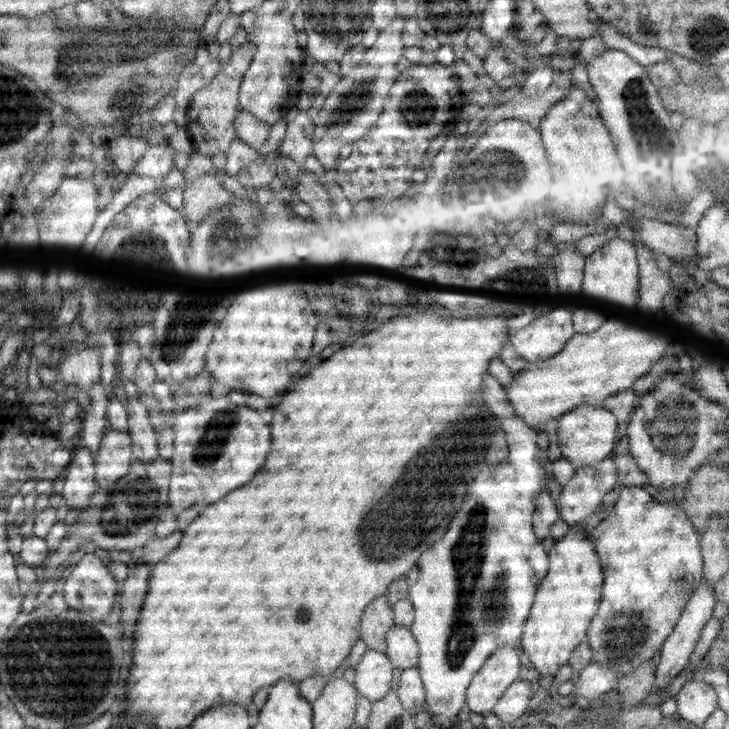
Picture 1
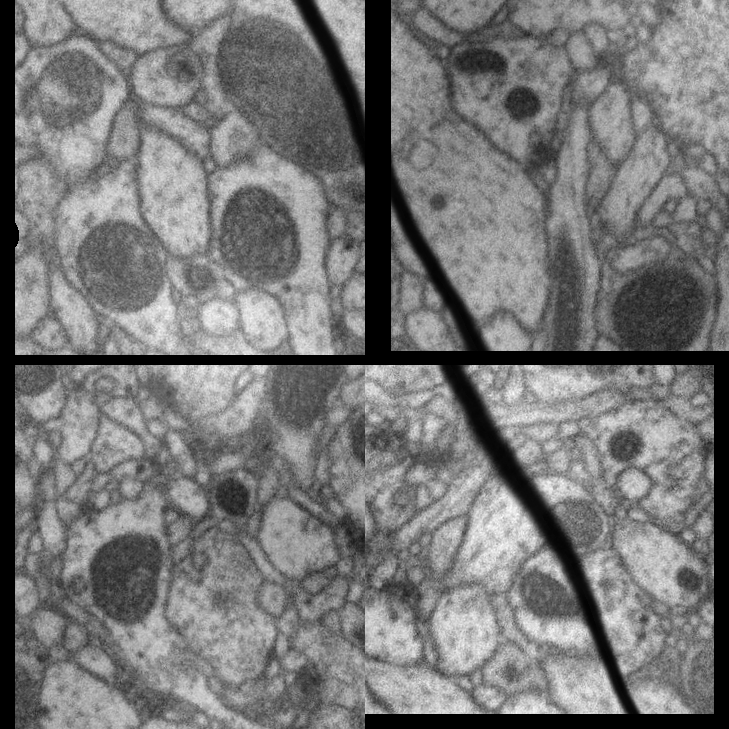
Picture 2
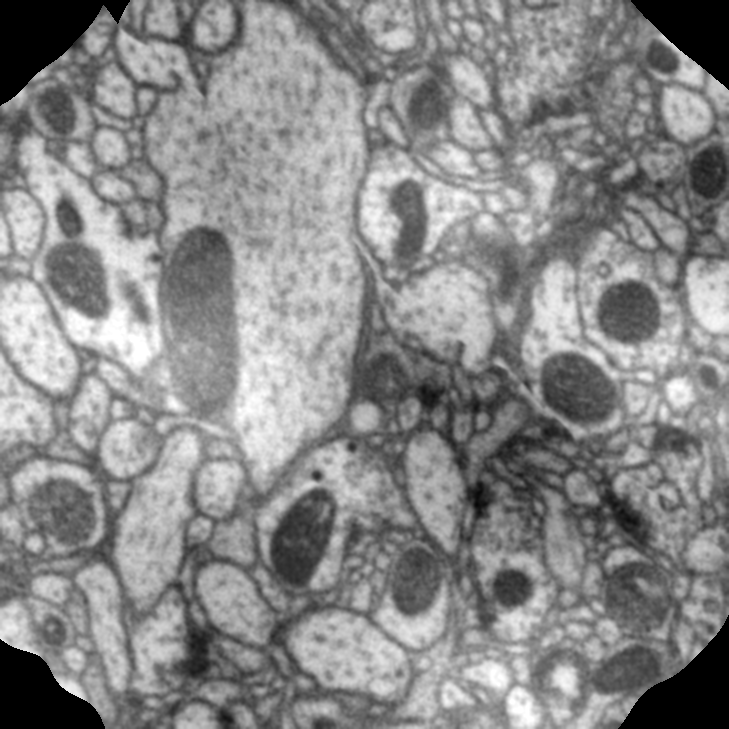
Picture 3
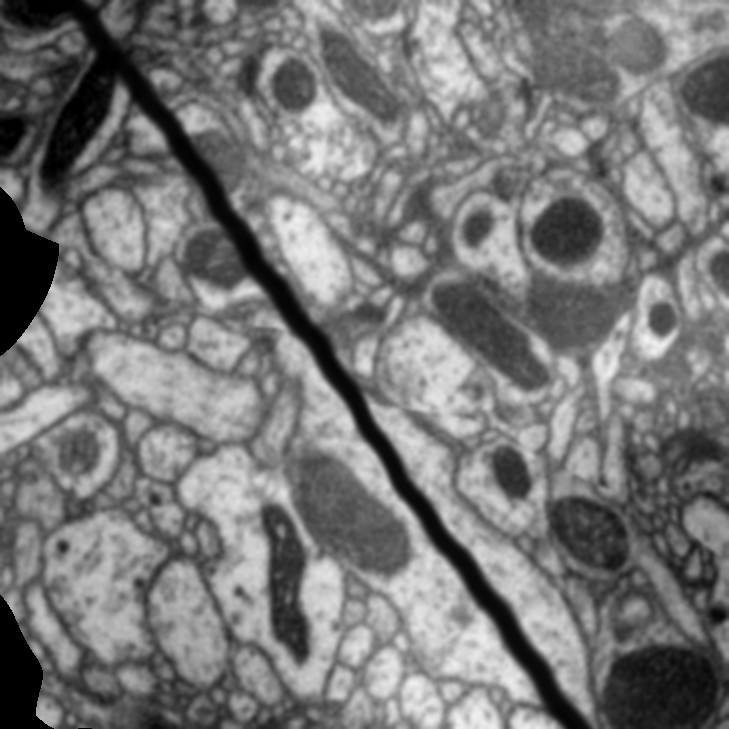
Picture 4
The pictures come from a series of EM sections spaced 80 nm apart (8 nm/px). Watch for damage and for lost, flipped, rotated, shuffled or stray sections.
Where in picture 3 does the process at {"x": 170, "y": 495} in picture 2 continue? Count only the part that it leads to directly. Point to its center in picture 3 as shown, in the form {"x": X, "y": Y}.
{"x": 677, "y": 390}

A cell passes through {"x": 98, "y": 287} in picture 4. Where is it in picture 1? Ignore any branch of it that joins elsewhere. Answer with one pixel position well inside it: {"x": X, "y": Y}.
{"x": 652, "y": 284}

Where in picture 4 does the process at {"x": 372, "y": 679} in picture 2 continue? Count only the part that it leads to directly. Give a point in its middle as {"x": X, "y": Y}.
{"x": 171, "y": 386}

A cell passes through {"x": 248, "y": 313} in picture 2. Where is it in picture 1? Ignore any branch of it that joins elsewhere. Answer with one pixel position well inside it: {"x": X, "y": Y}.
{"x": 486, "y": 688}

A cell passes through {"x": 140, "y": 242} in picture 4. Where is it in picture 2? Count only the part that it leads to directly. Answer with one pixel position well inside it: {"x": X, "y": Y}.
{"x": 462, "y": 626}

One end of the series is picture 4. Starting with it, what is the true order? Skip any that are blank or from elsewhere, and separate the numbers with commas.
4, 1, 3, 2

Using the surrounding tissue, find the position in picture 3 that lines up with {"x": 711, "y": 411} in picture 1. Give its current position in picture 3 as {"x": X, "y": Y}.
{"x": 48, "y": 548}

